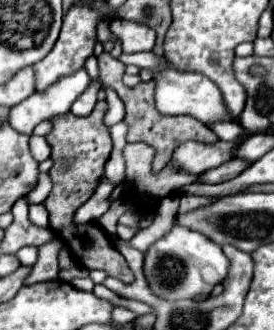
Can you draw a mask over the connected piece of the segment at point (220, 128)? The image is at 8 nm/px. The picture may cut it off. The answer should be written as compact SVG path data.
M215 121L209 127L219 135L221 141L237 141L237 139L249 135L239 123L233 123L233 121Z

